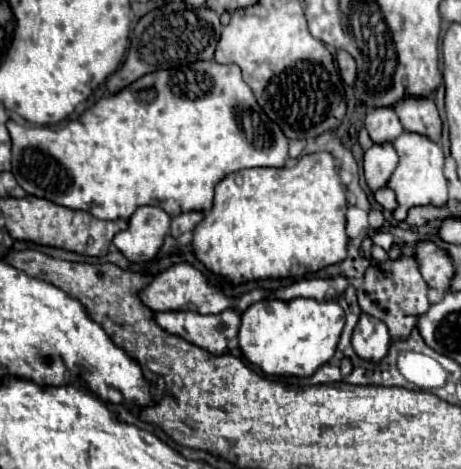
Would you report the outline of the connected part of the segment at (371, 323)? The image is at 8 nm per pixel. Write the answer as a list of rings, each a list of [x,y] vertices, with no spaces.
[[[362,314],[352,336],[356,354],[364,360],[378,362],[386,356],[388,342],[390,342],[390,334],[386,324],[378,318],[370,318],[368,314]]]

